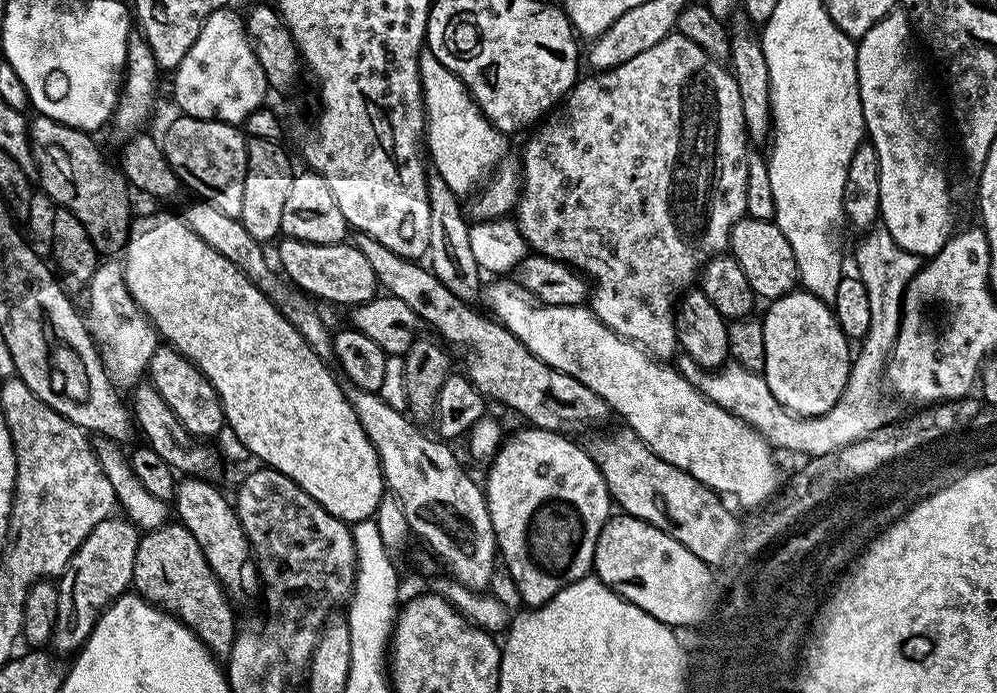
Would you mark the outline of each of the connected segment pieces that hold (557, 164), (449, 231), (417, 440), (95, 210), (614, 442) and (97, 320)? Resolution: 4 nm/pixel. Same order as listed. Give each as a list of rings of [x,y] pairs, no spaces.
[[[679,34],[662,38],[662,42],[650,46],[650,50],[642,50],[642,54],[630,58],[630,62],[622,62],[622,66],[588,75],[592,76],[586,77],[585,80],[584,77],[577,79],[571,92],[557,107],[547,113],[546,119],[535,129],[537,132],[525,142],[524,153],[519,153],[520,201],[514,209],[514,219],[533,253],[561,260],[571,264],[576,271],[584,273],[590,281],[592,312],[607,328],[640,345],[657,360],[668,362],[673,359],[671,356],[675,357],[678,352],[672,295],[676,291],[679,293],[687,289],[691,285],[688,283],[697,279],[704,265],[729,247],[733,226],[746,216],[750,141],[748,129],[744,127],[742,98],[738,94],[736,77],[731,71],[721,61],[706,54],[702,46]]]
[[[432,174],[428,178],[428,201],[430,202],[430,246],[427,259],[432,260],[430,270],[455,296],[472,302],[479,292],[481,295],[482,273],[478,262],[474,262],[473,252],[470,251],[470,234],[468,233],[470,224],[466,219],[461,197],[457,196],[454,190],[450,190],[450,186],[446,186],[446,182],[442,182],[440,176]]]
[[[349,387],[346,395],[354,414],[358,414],[358,422],[362,422],[362,430],[366,430],[366,438],[370,438],[378,454],[387,491],[396,496],[411,531],[428,543],[427,551],[436,557],[449,577],[471,589],[487,589],[484,587],[487,586],[496,564],[498,568],[498,549],[483,487],[479,483],[475,484],[464,473],[459,458],[448,449],[451,447],[447,443],[439,439],[431,440],[424,433],[423,427],[413,423],[403,411],[388,406],[379,394]]]
[[[33,115],[30,120],[30,139],[32,142],[32,159],[34,172],[38,177],[38,188],[46,195],[52,196],[53,205],[70,210],[82,226],[86,226],[86,234],[90,234],[90,242],[94,242],[97,253],[119,253],[128,242],[128,229],[132,227],[134,211],[132,200],[128,197],[130,185],[115,167],[113,169],[104,161],[100,148],[87,132],[66,126],[49,116]]]
[[[620,426],[609,436],[592,436],[586,442],[586,449],[598,466],[615,507],[623,515],[638,518],[670,534],[682,542],[690,554],[709,566],[722,563],[728,551],[733,551],[741,535],[741,521],[723,504],[725,501],[711,488],[698,482],[698,478],[658,458],[658,454],[638,438],[633,428]]]
[[[97,263],[94,274],[88,279],[86,291],[88,291],[86,316],[90,321],[92,338],[100,350],[100,360],[104,363],[106,374],[117,390],[135,389],[148,371],[150,358],[156,353],[158,333],[152,327],[152,321],[134,302],[124,281],[123,267],[119,263]]]

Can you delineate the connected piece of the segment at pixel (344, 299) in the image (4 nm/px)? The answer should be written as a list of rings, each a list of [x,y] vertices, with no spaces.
[[[284,238],[279,244],[279,267],[283,275],[309,297],[317,301],[329,300],[332,304],[355,306],[365,304],[377,295],[378,285],[374,269],[370,267],[370,262],[366,262],[366,254],[362,254],[362,250],[358,250],[355,243],[311,244]]]

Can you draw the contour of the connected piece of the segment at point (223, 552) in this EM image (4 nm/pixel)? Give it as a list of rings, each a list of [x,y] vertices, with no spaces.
[[[184,476],[176,481],[176,494],[174,497],[174,512],[178,515],[179,523],[186,526],[186,530],[190,530],[190,534],[194,534],[194,538],[198,538],[198,546],[202,546],[202,554],[206,554],[206,562],[210,562],[210,570],[214,570],[214,574],[220,580],[220,585],[229,597],[237,598],[243,592],[252,592],[258,585],[258,569],[255,563],[249,562],[250,549],[248,539],[246,538],[240,519],[236,517],[236,509],[233,501],[228,500],[212,485],[213,481],[208,478],[198,476]]]

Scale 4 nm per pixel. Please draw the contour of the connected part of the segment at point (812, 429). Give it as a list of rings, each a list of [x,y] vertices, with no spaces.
[[[877,222],[863,233],[860,245],[856,248],[855,275],[865,284],[867,297],[870,300],[870,328],[860,345],[860,353],[855,353],[851,361],[851,372],[848,385],[838,398],[838,402],[828,413],[818,417],[796,416],[781,406],[770,392],[770,387],[763,375],[751,372],[735,362],[709,370],[698,366],[690,357],[679,357],[678,370],[684,377],[705,396],[722,406],[739,420],[745,420],[749,426],[762,434],[766,443],[773,449],[784,452],[801,452],[804,458],[838,451],[840,447],[864,439],[876,428],[886,423],[884,408],[876,401],[876,379],[881,379],[882,369],[892,351],[892,343],[900,329],[900,310],[904,302],[906,286],[914,274],[922,267],[921,257],[910,254],[890,238],[883,222]]]

